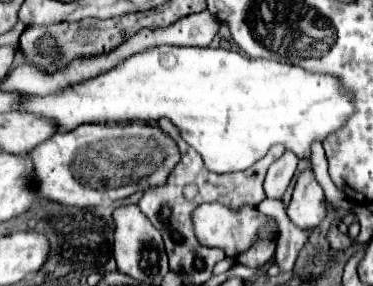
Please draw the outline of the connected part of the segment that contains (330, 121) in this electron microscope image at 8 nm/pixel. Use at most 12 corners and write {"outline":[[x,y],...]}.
{"outline":[[157,46],[51,96],[63,130],[169,118],[211,172],[345,126],[335,76]]}

